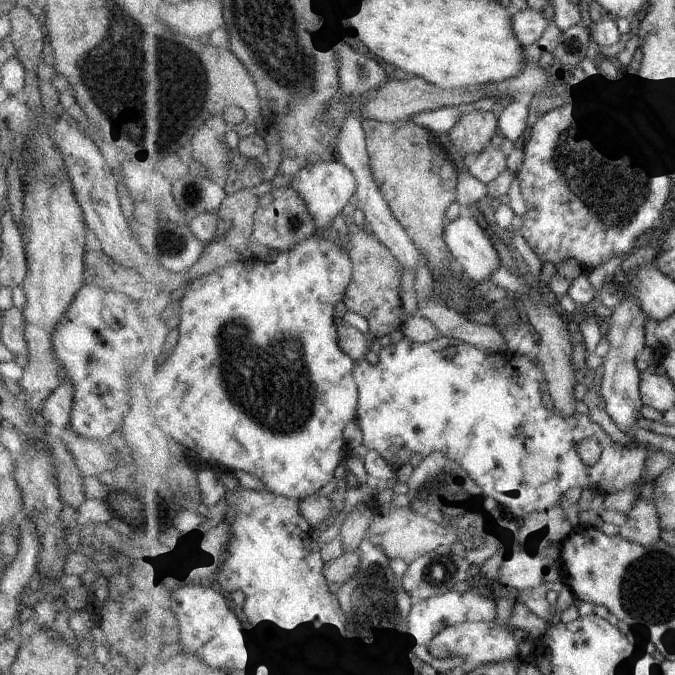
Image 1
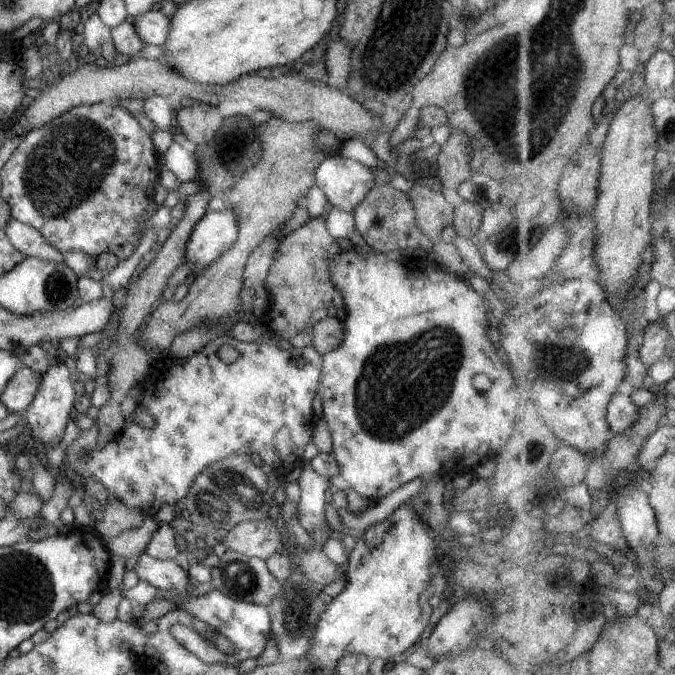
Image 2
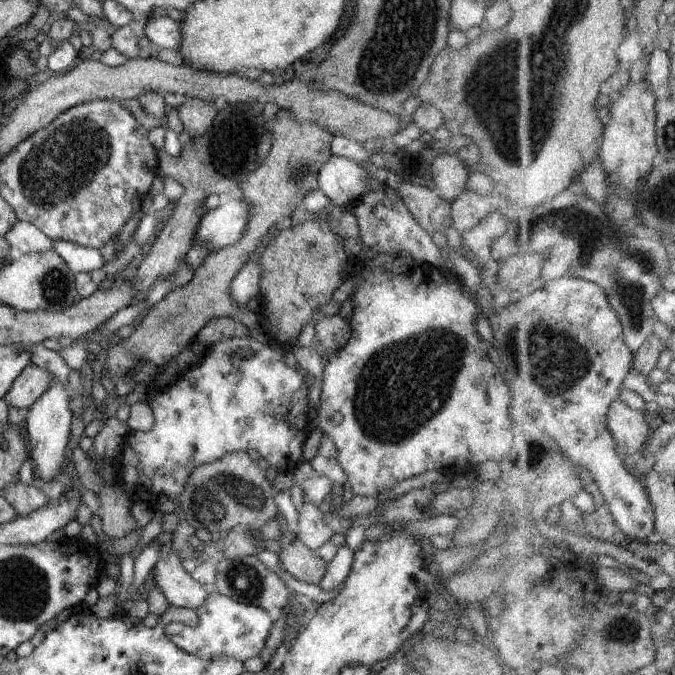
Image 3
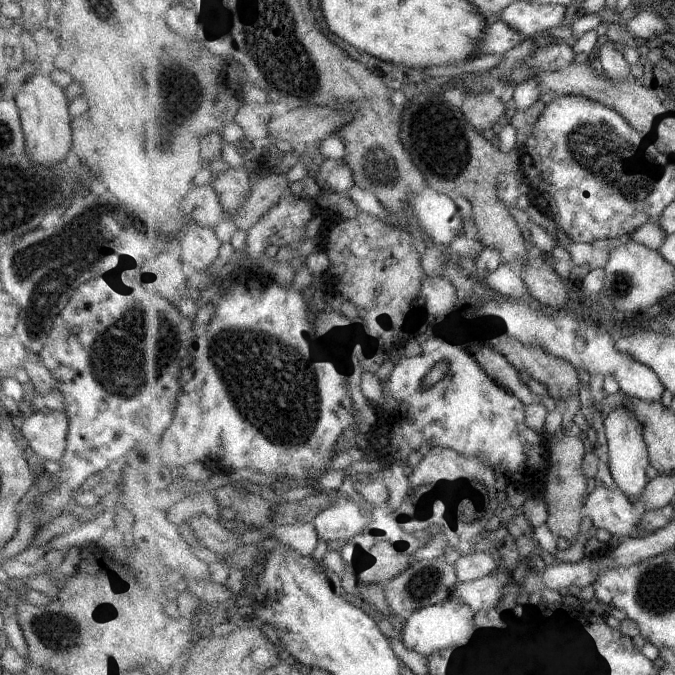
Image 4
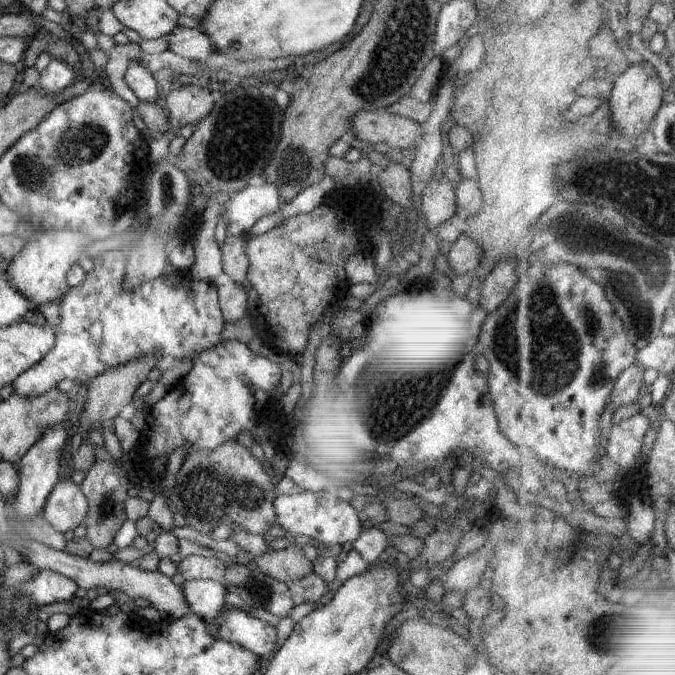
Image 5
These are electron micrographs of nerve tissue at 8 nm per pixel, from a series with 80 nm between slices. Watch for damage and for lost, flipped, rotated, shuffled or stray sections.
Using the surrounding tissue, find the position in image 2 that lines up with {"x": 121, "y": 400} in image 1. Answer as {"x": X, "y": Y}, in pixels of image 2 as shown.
{"x": 553, "y": 400}

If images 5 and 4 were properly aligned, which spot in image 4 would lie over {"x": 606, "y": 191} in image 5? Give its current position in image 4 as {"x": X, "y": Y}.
{"x": 68, "y": 191}

